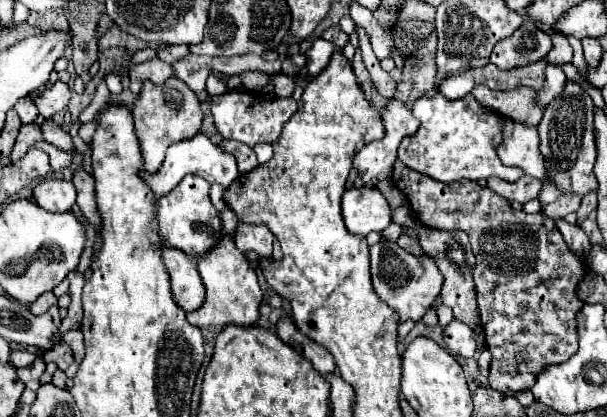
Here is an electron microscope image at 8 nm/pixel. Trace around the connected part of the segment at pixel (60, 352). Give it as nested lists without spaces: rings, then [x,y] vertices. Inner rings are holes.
[[[59,341],[57,345],[53,345],[53,349],[49,349],[47,353],[43,353],[43,359],[45,359],[47,363],[49,363],[49,361],[57,363],[57,367],[59,367],[61,371],[65,371],[65,369],[73,363],[73,351],[69,349],[67,343]]]

